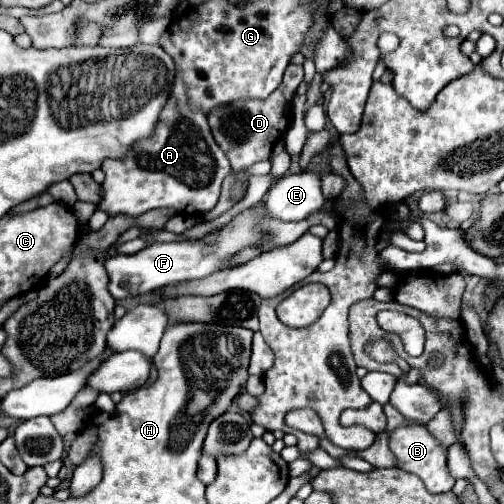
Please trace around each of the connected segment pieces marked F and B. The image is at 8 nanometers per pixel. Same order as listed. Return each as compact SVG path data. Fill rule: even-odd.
M263 203L245 209L243 213L235 215L227 225L207 233L205 237L197 241L181 241L181 243L151 243L143 251L135 255L111 255L105 261L109 283L107 289L115 299L127 299L135 295L145 295L149 291L155 291L165 285L175 285L181 281L191 281L191 279L203 279L209 277L217 271L223 271L229 267L231 259L247 249L247 247L259 247L261 251L275 249L279 245L289 245L297 241L303 233L309 231L311 225L325 225L327 229L337 229L337 217L329 213L317 213L309 219L297 221L297 223L285 223L277 219L265 217L265 207Z
M405 425L399 427L391 433L389 439L389 451L397 459L397 469L403 469L407 473L417 475L429 493L441 493L441 491L451 491L455 485L455 479L451 477L447 469L447 451L449 447L443 447L429 431L425 425Z

